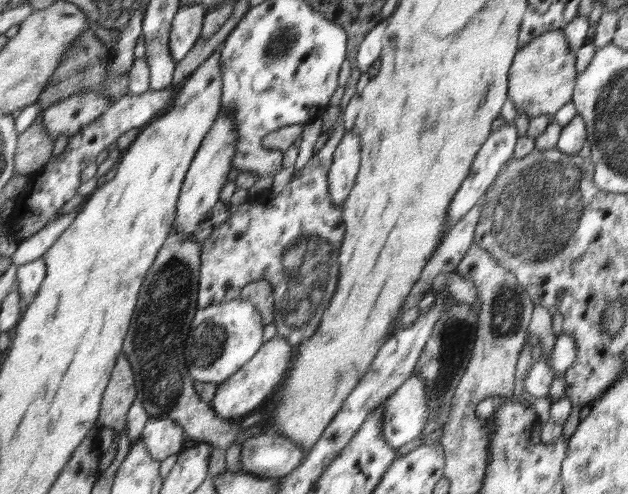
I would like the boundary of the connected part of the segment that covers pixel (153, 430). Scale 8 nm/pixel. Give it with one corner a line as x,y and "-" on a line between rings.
150,417
144,426
141,437
147,450
160,461
180,453
184,444
183,428
168,418

